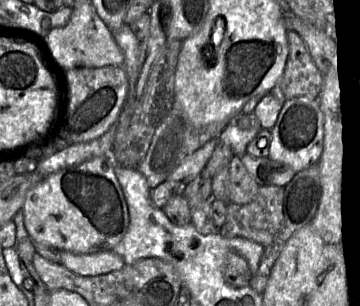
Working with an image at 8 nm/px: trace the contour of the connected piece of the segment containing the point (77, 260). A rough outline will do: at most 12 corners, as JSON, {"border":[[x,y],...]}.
{"border":[[113,250],[93,254],[60,252],[60,264],[80,276],[122,269]]}

